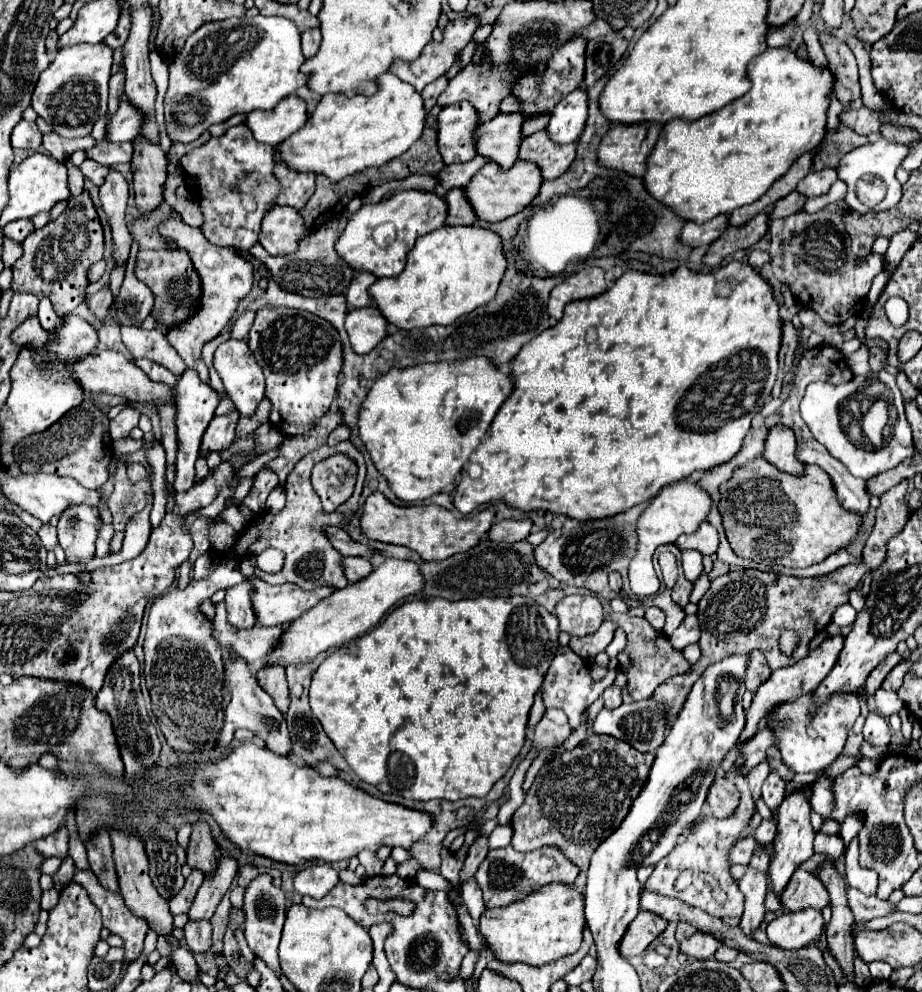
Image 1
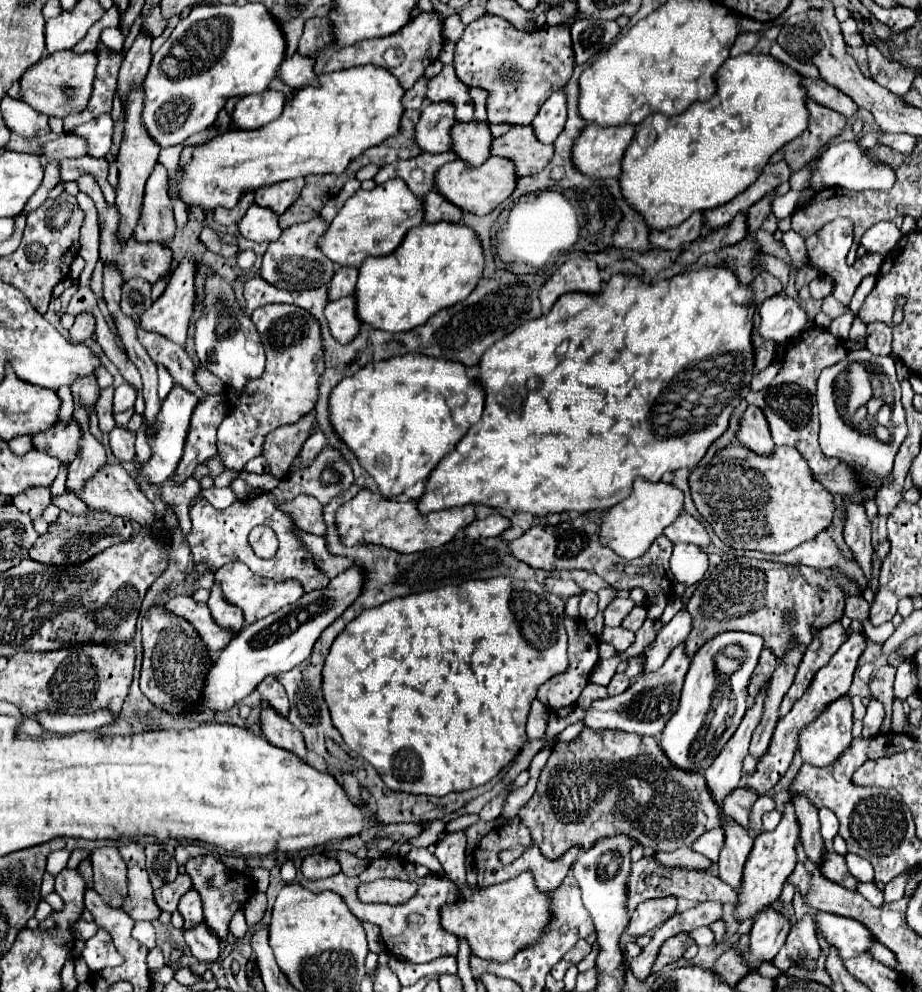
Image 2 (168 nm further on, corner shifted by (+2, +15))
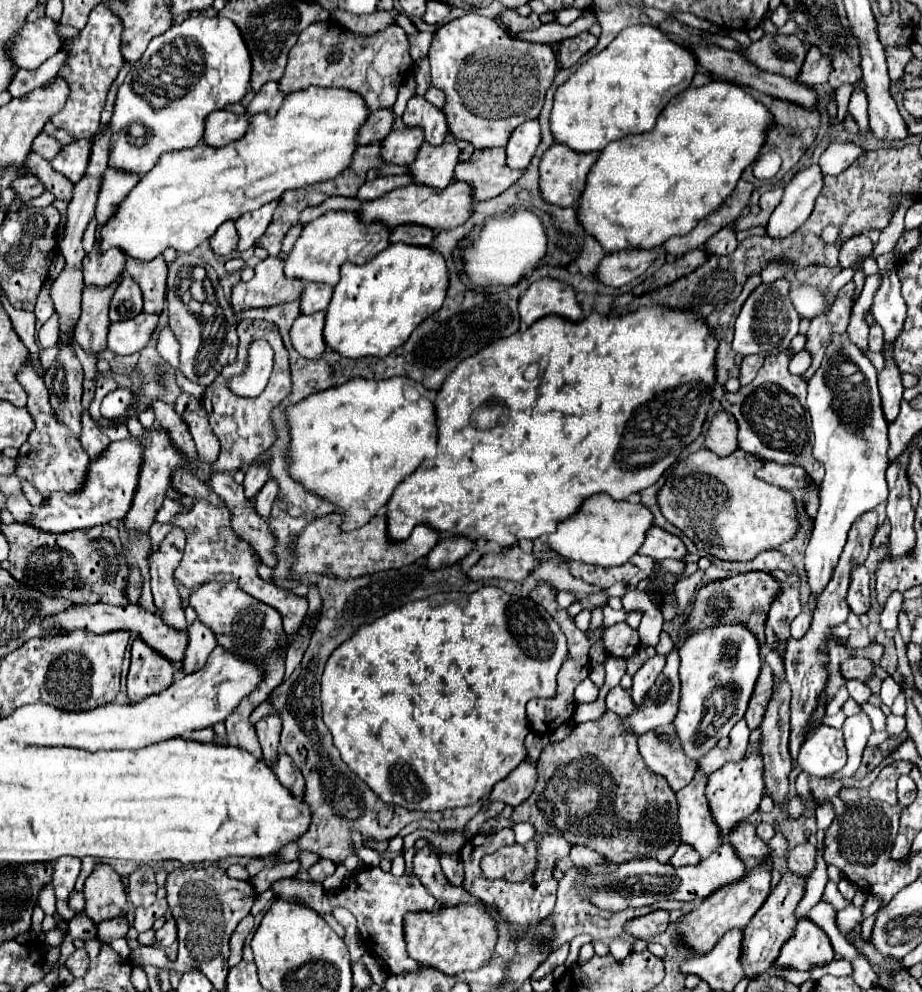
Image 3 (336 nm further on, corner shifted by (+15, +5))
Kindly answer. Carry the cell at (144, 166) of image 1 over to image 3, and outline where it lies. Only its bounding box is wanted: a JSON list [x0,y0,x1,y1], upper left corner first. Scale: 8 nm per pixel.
[127,255,167,315]

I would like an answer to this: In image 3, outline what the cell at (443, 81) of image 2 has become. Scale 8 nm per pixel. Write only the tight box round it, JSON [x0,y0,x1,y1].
[403,97,447,145]

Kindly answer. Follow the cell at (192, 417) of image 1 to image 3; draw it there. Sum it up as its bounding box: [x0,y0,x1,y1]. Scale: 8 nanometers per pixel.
[27,437,141,533]

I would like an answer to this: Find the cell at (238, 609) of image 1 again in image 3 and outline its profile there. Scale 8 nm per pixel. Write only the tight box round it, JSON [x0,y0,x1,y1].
[181,619,217,675]

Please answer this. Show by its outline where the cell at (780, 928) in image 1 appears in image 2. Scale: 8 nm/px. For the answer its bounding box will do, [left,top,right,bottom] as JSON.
[744,907,792,969]

